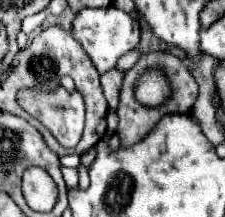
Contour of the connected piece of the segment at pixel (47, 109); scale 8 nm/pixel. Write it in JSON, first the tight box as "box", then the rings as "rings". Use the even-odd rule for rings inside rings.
{"box":[18,88,84,148],"rings":[[[64,88],[56,92],[24,90],[18,94],[20,106],[40,120],[52,136],[66,148],[74,148],[84,128],[84,100],[78,92],[68,94]]]}

